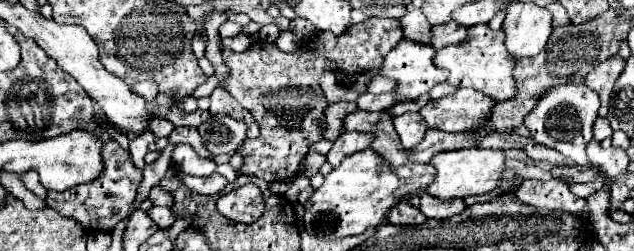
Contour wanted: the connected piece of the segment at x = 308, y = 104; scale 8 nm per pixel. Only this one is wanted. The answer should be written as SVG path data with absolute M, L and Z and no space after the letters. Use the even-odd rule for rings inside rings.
M369 18L361 24L351 24L341 36L329 32L319 34L319 38L303 42L295 52L281 52L275 44L257 40L243 54L223 48L225 66L229 74L223 80L223 88L257 120L261 134L255 140L245 140L237 151L243 156L243 166L239 172L253 174L265 182L293 180L309 152L309 146L321 140L321 114L329 106L321 86L319 76L323 72L333 72L339 80L353 78L355 74L379 70L387 52L397 46L403 38L399 20ZM297 90L297 108L281 108L281 102L271 102L271 94L291 94Z

